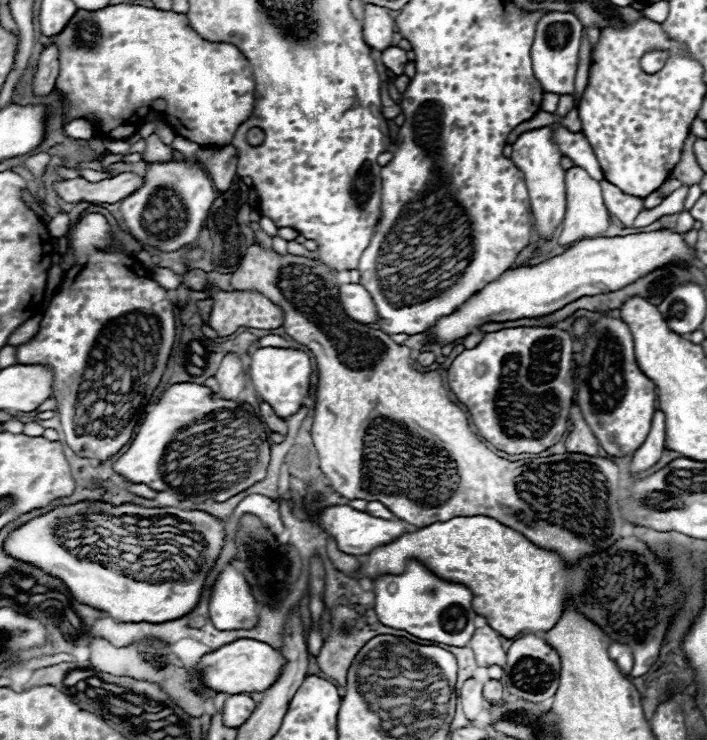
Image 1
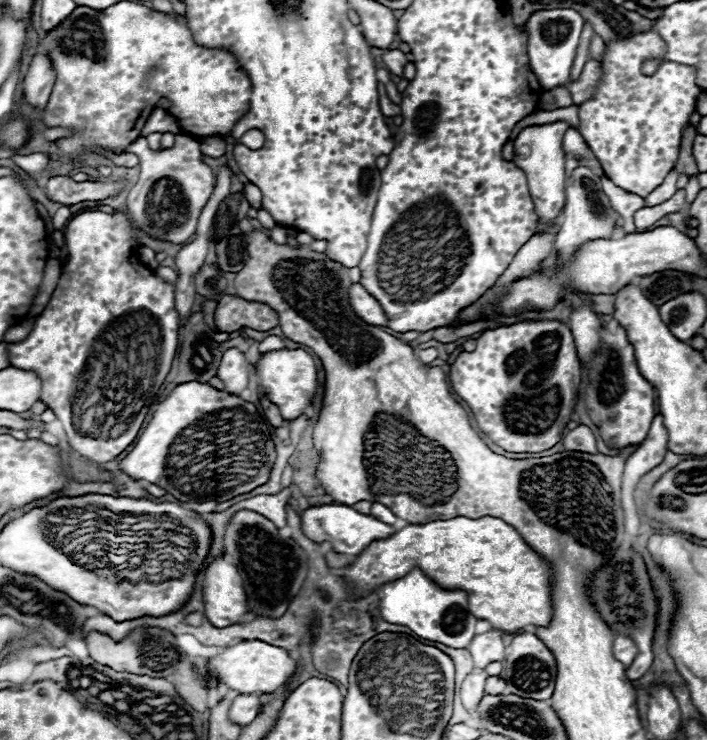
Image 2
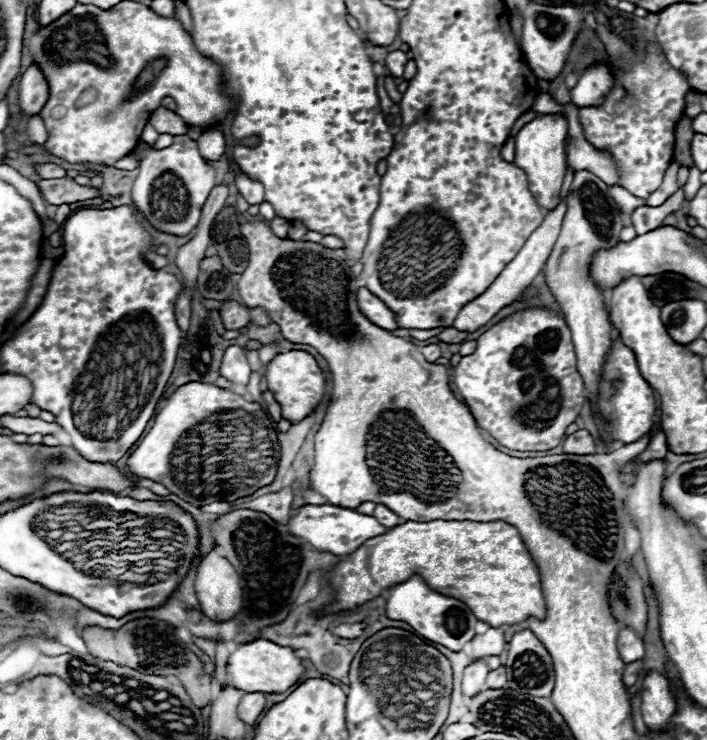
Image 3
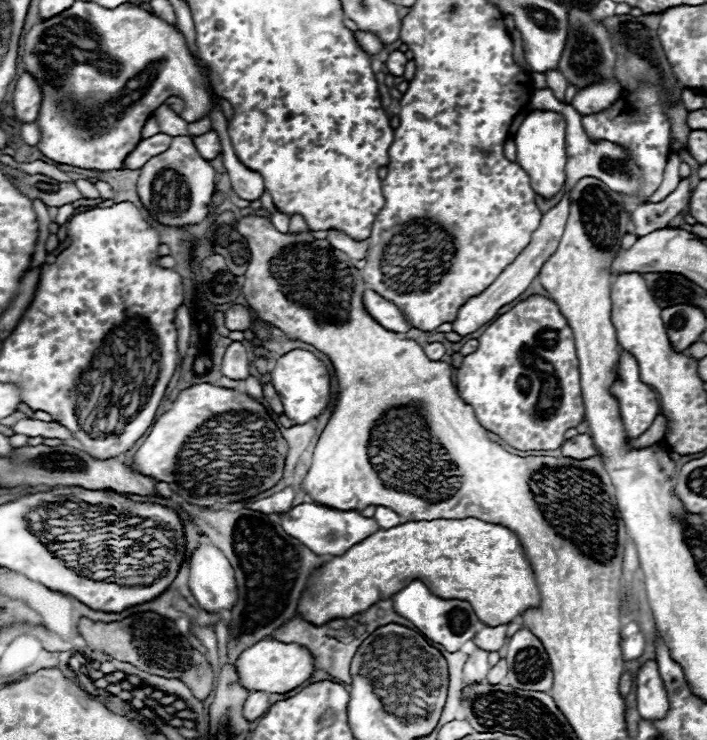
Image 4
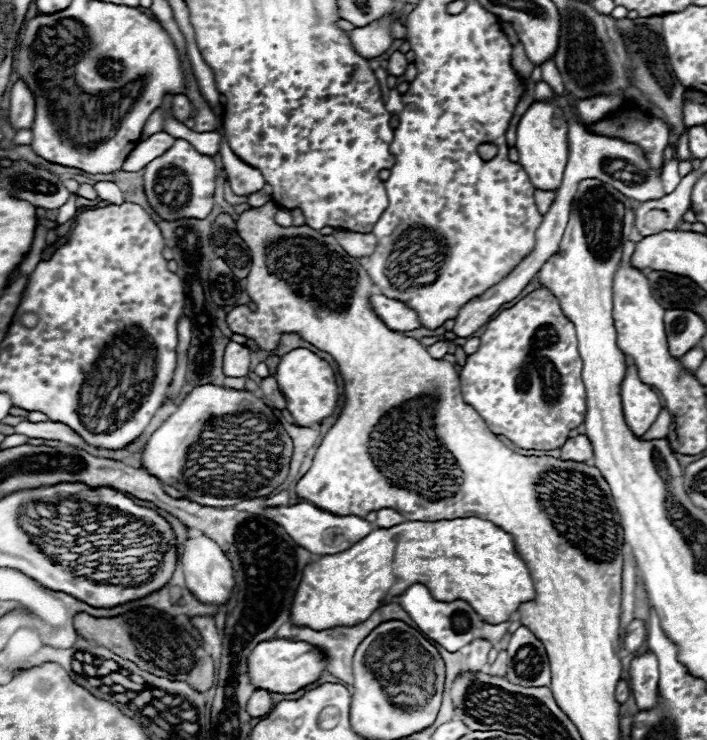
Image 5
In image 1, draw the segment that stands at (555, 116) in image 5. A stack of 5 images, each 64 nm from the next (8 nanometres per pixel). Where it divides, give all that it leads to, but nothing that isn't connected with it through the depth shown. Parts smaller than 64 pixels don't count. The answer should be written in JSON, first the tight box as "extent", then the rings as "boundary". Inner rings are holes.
{"extent":[510,126,566,240],"boundary":[[[550,126],[524,132],[512,144],[510,160],[524,174],[524,182],[530,196],[532,218],[534,218],[534,230],[542,240],[550,240],[554,236],[556,228],[562,224],[562,218],[566,214],[566,186],[564,186],[564,168],[560,166],[560,158],[562,158],[562,152],[552,140]]]}

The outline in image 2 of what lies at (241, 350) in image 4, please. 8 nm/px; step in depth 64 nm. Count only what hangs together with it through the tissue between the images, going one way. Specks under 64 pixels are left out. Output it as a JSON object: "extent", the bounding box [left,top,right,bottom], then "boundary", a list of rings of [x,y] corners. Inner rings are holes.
{"extent":[218,348,250,396],"boundary":[[[230,348],[224,352],[218,368],[218,378],[224,382],[224,390],[228,394],[238,396],[248,386],[248,372],[250,366],[240,350]]]}

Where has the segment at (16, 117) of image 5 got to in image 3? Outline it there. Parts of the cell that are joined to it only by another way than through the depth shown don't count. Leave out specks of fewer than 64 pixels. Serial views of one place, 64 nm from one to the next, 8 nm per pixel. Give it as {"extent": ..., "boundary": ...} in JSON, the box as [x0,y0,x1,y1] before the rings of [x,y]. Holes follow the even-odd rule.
{"extent":[20,64,48,114],"boundary":[[[32,64],[20,78],[20,108],[26,114],[40,114],[48,100],[48,80],[44,78],[38,64]]]}

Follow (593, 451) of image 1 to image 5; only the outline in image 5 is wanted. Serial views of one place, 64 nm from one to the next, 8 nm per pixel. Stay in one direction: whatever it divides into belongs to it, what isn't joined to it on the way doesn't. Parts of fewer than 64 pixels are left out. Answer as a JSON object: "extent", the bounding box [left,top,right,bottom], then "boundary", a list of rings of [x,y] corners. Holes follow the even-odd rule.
{"extent":[562,436,592,462],"boundary":[[[576,436],[570,438],[562,448],[562,460],[574,460],[574,462],[586,462],[592,458],[592,444],[588,436]]]}

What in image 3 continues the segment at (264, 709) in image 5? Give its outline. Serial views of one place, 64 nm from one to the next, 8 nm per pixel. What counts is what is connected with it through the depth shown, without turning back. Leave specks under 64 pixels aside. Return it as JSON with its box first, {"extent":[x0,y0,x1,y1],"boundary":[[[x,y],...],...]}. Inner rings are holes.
{"extent":[236,692,264,724],"boundary":[[[252,692],[252,694],[246,694],[242,696],[238,708],[236,708],[236,714],[240,716],[240,720],[244,720],[244,724],[254,724],[258,720],[258,716],[262,714],[264,710],[264,694],[262,692]]]}

